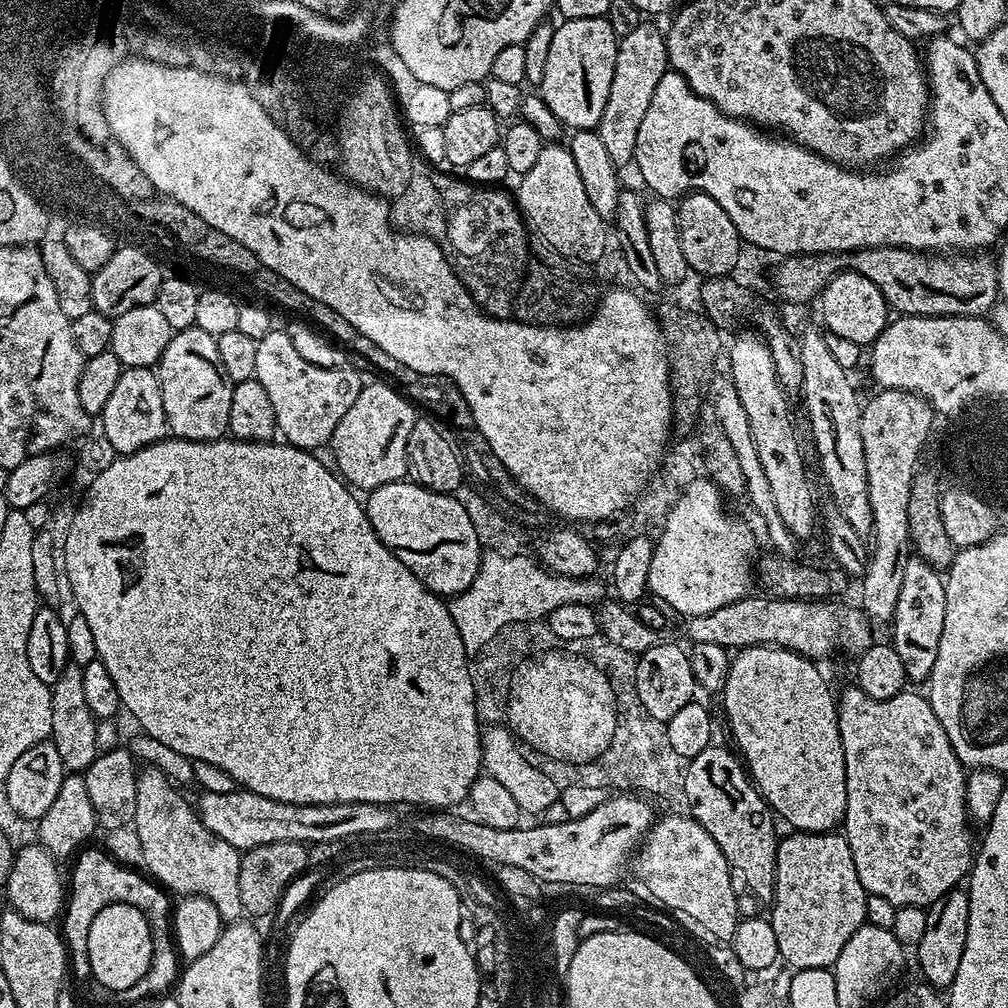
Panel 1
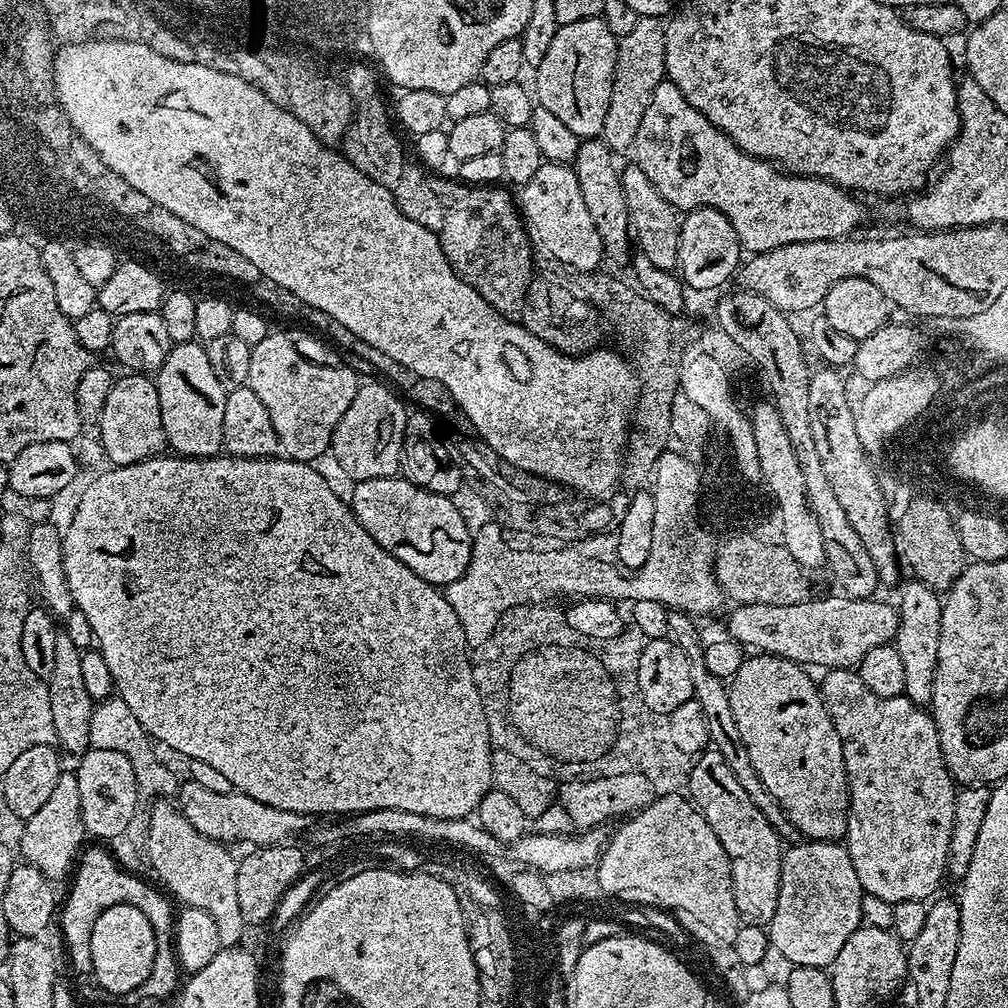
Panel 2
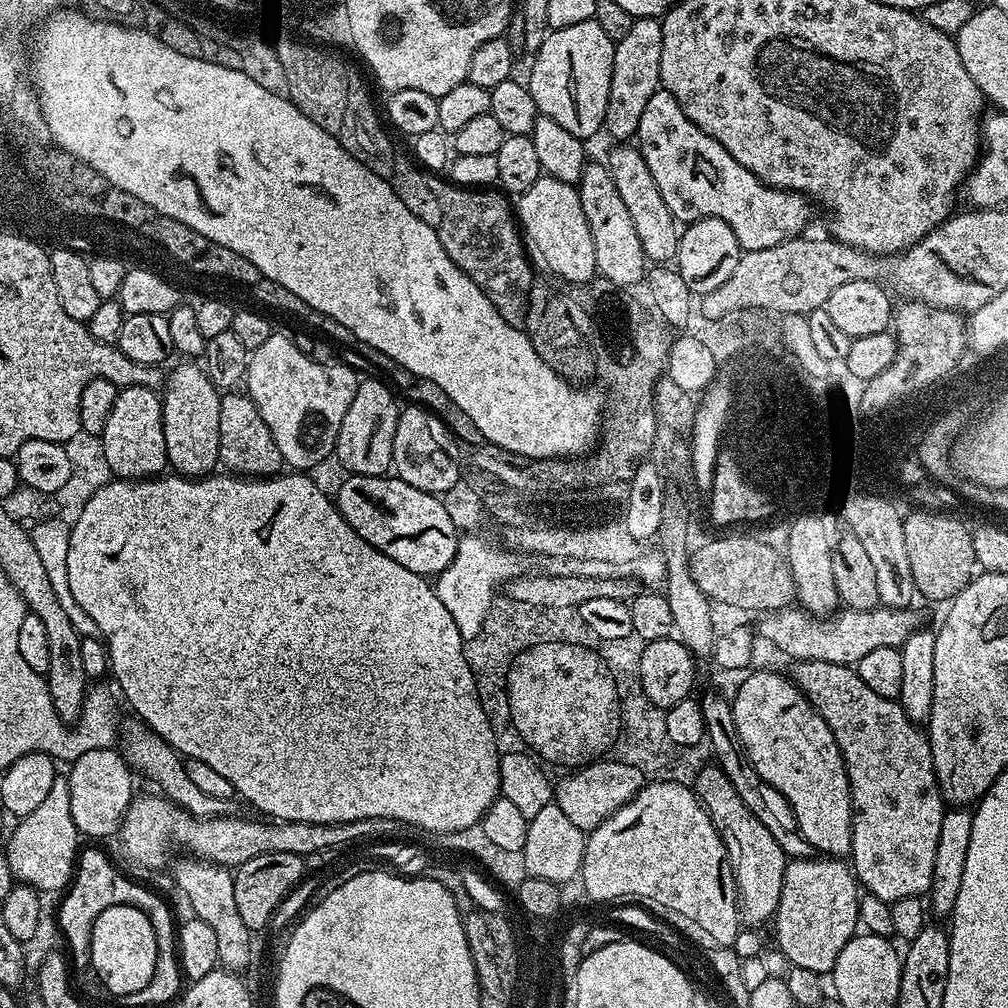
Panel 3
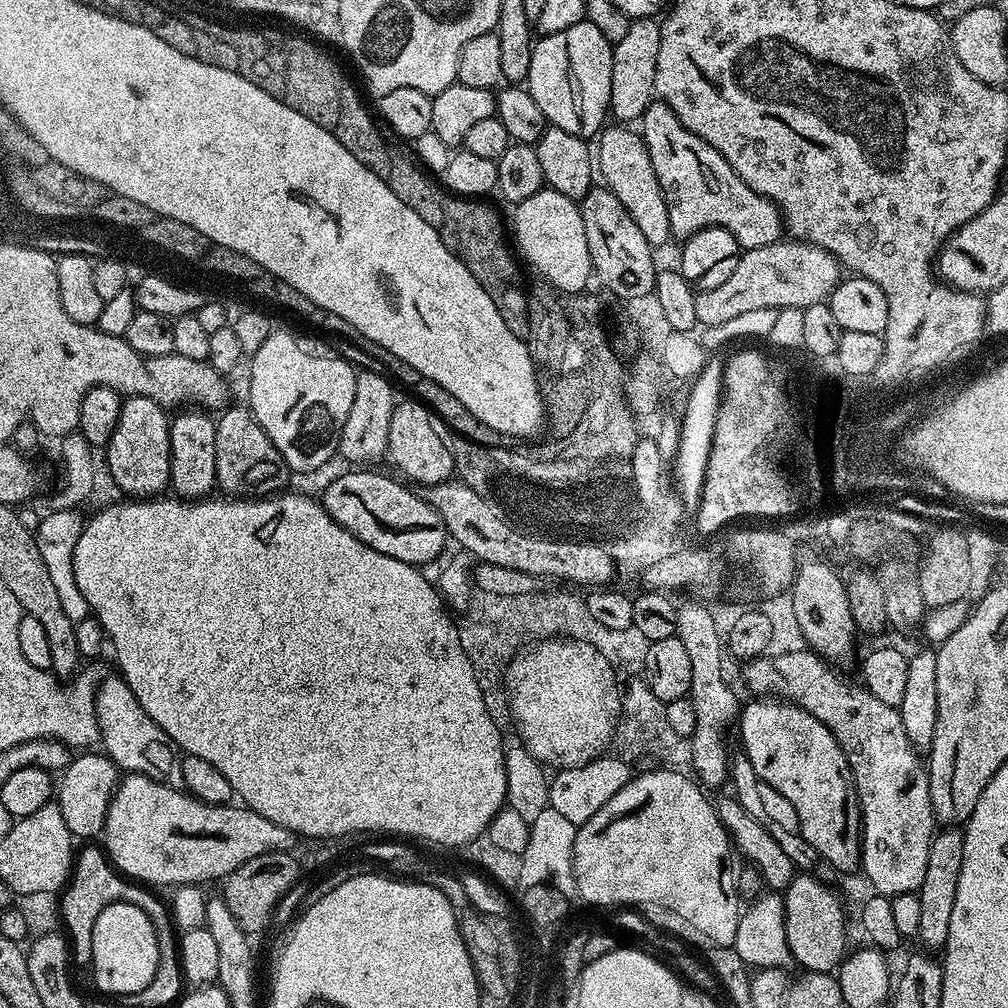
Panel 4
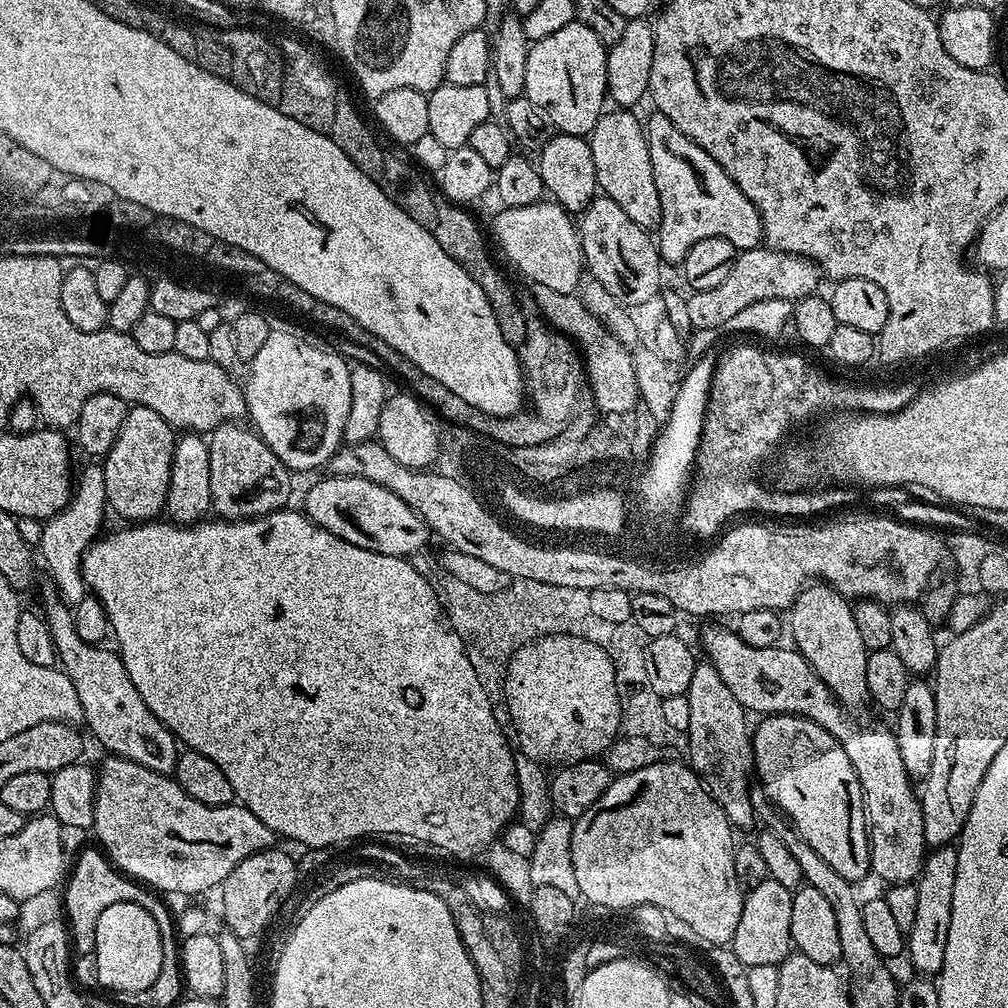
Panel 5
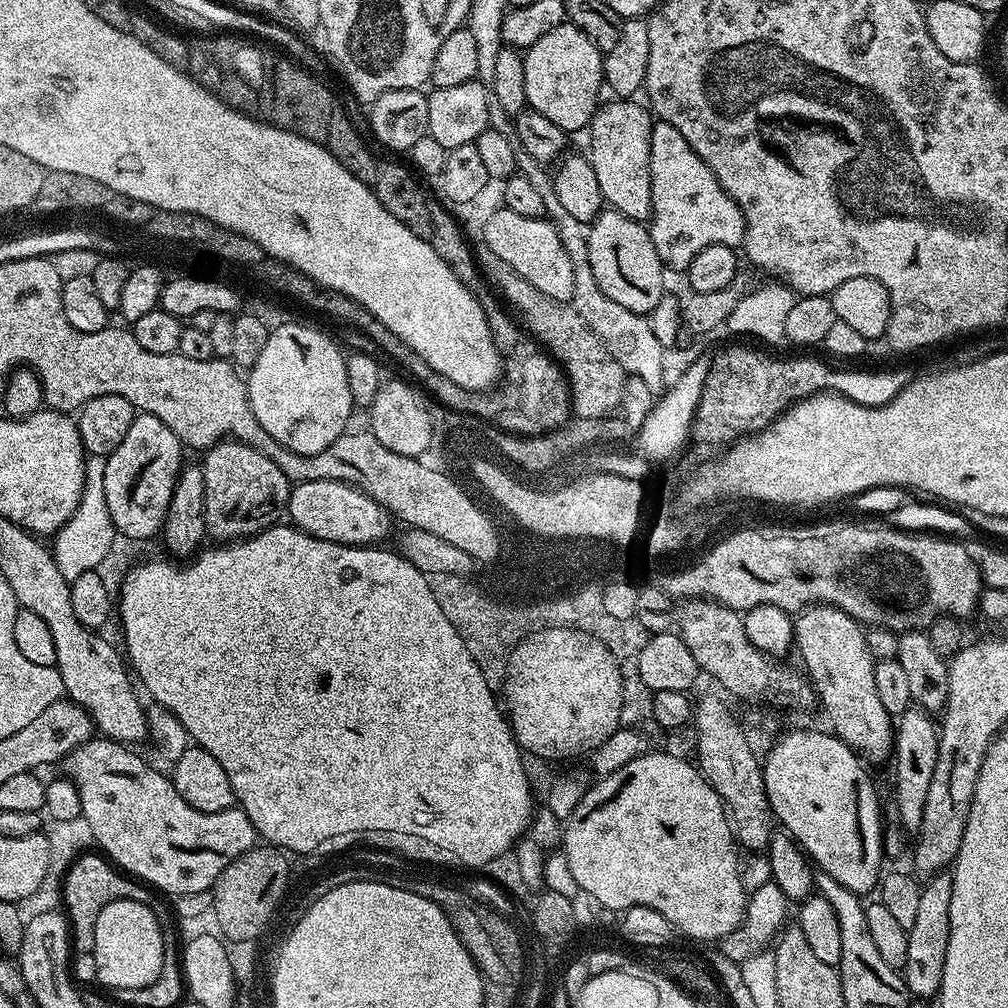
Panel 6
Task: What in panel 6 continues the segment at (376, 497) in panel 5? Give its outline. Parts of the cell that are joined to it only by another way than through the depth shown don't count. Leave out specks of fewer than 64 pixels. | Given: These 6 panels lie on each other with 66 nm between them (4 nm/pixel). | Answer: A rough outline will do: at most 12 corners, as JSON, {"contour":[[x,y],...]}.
{"contour":[[296,484],[286,516],[314,538],[376,546],[387,509],[352,484]]}

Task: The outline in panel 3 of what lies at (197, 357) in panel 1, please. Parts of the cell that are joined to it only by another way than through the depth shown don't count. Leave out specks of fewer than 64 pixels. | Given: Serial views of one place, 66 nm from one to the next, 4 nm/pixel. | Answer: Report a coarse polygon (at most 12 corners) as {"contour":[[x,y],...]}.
{"contour":[[199,363],[162,388],[168,468],[199,478],[220,464],[222,392]]}

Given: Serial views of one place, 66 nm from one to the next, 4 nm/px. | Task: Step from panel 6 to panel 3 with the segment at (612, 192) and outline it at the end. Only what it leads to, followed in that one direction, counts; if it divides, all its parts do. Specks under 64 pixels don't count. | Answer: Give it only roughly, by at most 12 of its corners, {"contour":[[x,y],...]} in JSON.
{"contour":[[639,147],[606,163],[645,257],[675,261],[681,229]]}

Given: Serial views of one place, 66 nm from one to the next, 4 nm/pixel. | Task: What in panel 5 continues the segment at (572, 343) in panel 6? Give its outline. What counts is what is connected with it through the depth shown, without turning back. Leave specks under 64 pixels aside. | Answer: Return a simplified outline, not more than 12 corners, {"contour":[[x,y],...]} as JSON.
{"contour":[[537,287],[541,317],[578,345],[593,405],[635,413],[636,364],[576,292]]}

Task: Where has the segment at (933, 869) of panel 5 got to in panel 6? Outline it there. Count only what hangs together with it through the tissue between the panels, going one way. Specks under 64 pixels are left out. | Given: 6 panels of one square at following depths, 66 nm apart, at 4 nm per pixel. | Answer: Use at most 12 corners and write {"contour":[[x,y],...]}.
{"contour":[[952,873],[923,881],[908,931],[904,984],[916,998],[942,986]]}

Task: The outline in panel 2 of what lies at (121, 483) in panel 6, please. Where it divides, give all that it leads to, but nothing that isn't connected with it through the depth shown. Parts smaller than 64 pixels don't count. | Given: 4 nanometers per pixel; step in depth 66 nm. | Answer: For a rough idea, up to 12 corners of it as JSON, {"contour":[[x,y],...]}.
{"contour":[[151,375],[113,379],[98,433],[112,466],[165,451]]}

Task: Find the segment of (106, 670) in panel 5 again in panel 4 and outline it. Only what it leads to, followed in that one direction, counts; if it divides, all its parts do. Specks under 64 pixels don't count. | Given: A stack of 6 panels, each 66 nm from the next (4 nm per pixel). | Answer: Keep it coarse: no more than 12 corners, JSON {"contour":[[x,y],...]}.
{"contour":[[123,676],[94,699],[117,769],[184,788],[180,749]]}

